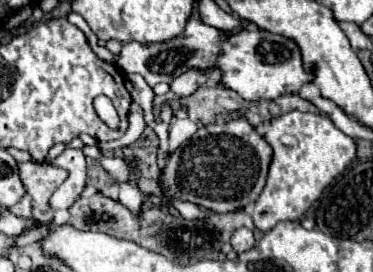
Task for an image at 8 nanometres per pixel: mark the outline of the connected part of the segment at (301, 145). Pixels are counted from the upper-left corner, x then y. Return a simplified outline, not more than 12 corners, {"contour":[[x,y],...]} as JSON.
{"contour":[[329,115],[263,123],[259,231],[299,221],[357,157]]}

